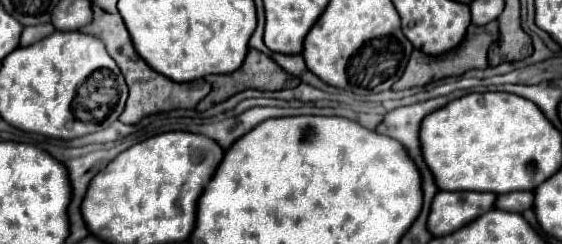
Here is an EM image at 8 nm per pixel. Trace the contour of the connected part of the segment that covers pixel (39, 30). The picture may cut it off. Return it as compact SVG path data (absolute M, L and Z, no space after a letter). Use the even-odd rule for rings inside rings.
M43 23L43 25L33 25L33 27L25 27L23 29L23 35L21 35L21 45L27 47L27 45L33 45L41 39L45 39L47 35L51 35L55 31L55 27L51 23Z

